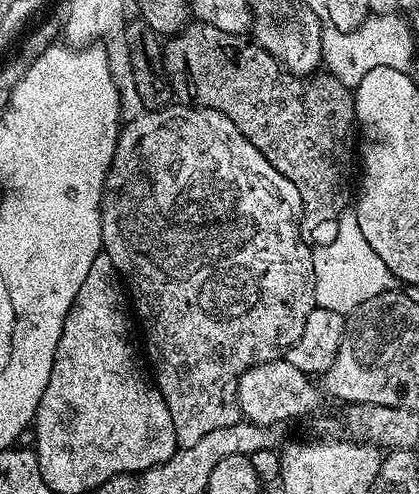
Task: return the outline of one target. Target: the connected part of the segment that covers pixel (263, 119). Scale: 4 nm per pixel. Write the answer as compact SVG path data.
M193 20L184 26L179 33L169 36L164 45L164 61L162 57L162 69L167 74L171 84L174 86L174 93L177 98L193 105L199 105L205 109L217 109L222 111L270 159L272 164L279 173L286 175L294 187L298 187L298 195L302 195L302 217L305 222L312 225L324 225L335 222L345 209L349 208L350 202L354 197L354 169L352 173L352 164L358 161L358 126L356 124L356 98L353 90L344 86L339 79L332 76L328 71L317 71L311 75L300 76L285 69L275 57L271 57L264 48L256 44L255 40L249 39L243 33L231 33L230 31L220 31L218 27L208 25L205 21Z

